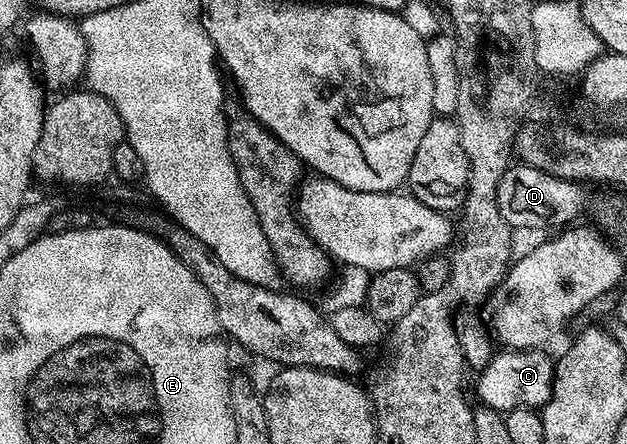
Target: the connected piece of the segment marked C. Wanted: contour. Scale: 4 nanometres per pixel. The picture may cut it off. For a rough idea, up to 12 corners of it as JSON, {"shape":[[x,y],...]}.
{"shape":[[503,350],[478,373],[477,399],[506,414],[551,400],[554,361]]}

